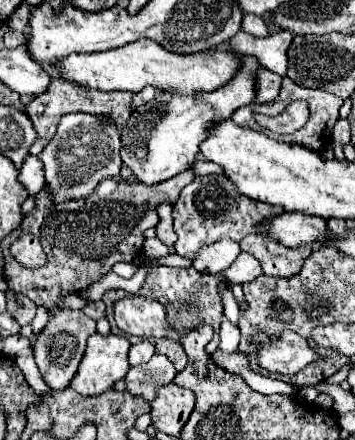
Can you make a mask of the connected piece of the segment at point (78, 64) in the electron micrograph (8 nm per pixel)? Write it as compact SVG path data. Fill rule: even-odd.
M149 38L135 40L127 46L113 48L107 52L93 52L93 54L71 54L65 58L59 66L57 72L59 76L95 88L95 90L129 90L129 92L139 92L145 86L157 86L161 90L177 90L181 94L195 94L199 90L215 90L223 86L239 68L235 52L229 48L213 48L207 52L199 54L189 54L189 56L179 56L175 52L165 50L157 42Z

